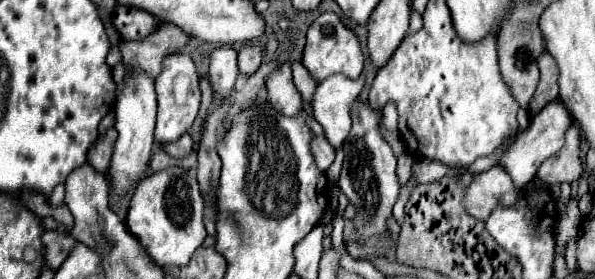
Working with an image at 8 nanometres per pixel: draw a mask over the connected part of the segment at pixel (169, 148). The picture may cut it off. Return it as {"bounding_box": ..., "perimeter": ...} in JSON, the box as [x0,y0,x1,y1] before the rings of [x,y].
{"bounding_box":[163,133,193,157],"perimeter":[[[185,133],[179,141],[173,141],[169,145],[163,147],[171,157],[189,157],[193,153],[193,141],[191,141],[191,135]]]}

